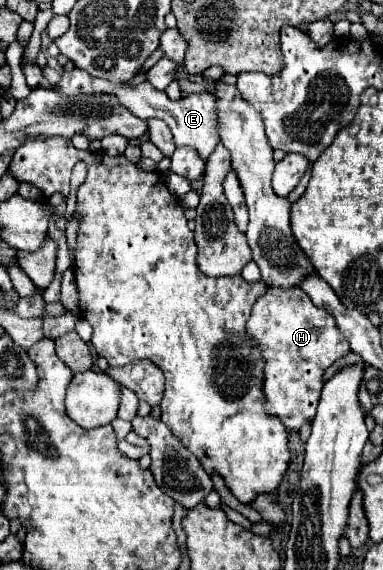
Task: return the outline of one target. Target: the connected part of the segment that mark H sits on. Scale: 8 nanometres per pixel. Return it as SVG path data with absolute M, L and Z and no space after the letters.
M268 287L252 307L246 333L264 357L264 399L266 413L278 417L288 431L300 431L304 423L316 417L320 391L324 387L326 369L340 357L350 353L348 339L336 327L334 317L312 305L310 297L300 289Z

